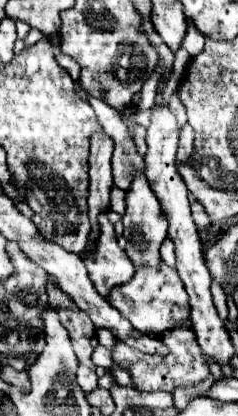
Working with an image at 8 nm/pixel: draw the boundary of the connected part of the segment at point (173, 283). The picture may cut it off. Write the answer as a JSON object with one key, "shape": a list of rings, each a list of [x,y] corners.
{"shape":[[[159,259],[159,267],[145,267],[141,263],[135,267],[135,275],[129,283],[123,283],[123,287],[113,287],[111,295],[107,295],[107,301],[141,333],[147,335],[159,335],[165,329],[173,329],[177,325],[191,327],[189,321],[189,295],[183,287],[183,281],[179,279],[177,269],[169,267],[163,259]]]}

